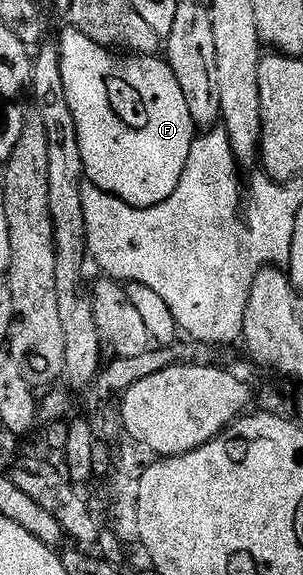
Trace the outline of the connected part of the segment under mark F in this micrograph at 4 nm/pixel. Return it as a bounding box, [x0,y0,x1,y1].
[56,27,196,209]

